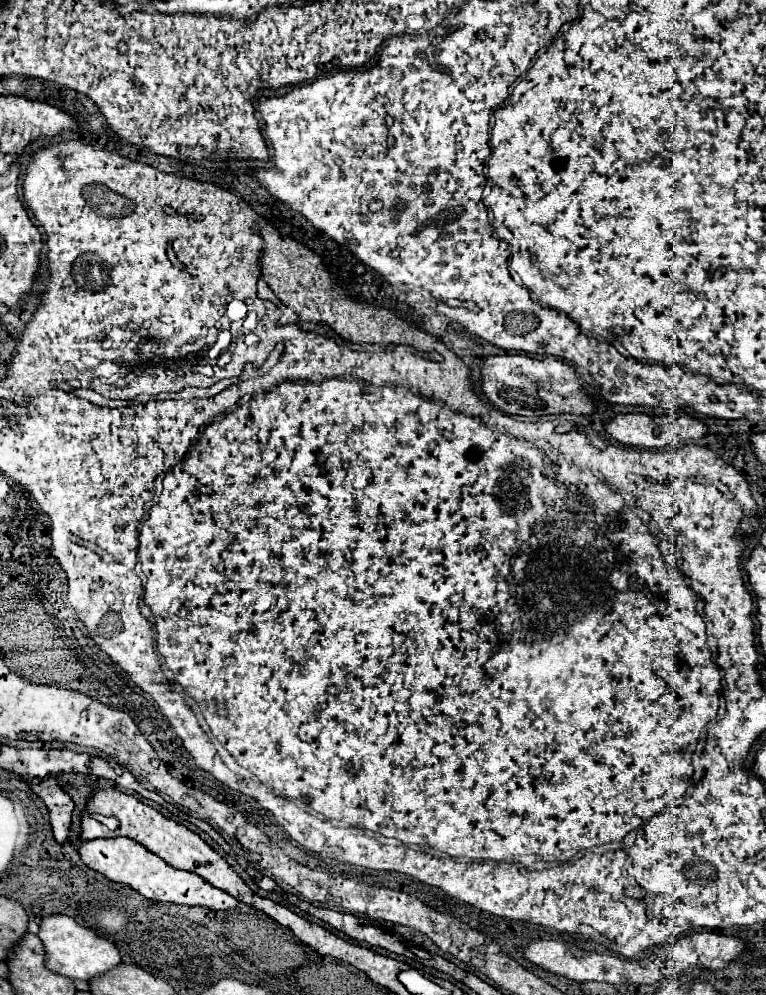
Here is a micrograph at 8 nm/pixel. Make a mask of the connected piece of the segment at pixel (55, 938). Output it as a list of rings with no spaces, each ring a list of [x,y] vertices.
[[[49,915],[39,925],[39,939],[45,949],[45,967],[49,967],[53,973],[59,973],[69,979],[91,979],[95,975],[101,975],[109,969],[113,969],[117,963],[121,963],[119,951],[113,945],[113,941],[99,937],[93,929],[85,929],[75,919],[67,915]]]

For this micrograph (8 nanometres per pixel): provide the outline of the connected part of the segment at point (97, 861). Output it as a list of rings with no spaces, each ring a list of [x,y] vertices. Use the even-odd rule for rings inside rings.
[[[113,837],[113,839],[93,839],[85,841],[79,849],[81,859],[87,867],[103,873],[107,879],[129,885],[131,889],[139,891],[143,897],[163,903],[175,903],[175,905],[189,905],[189,907],[205,907],[209,911],[227,911],[235,909],[239,903],[225,891],[209,885],[203,877],[191,871],[179,871],[167,865],[161,857],[145,849],[133,839],[125,837]]]

